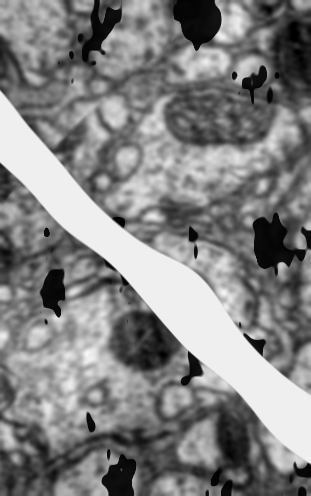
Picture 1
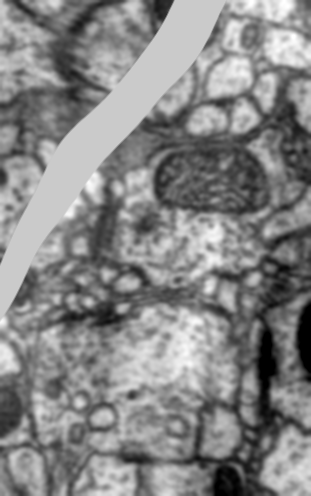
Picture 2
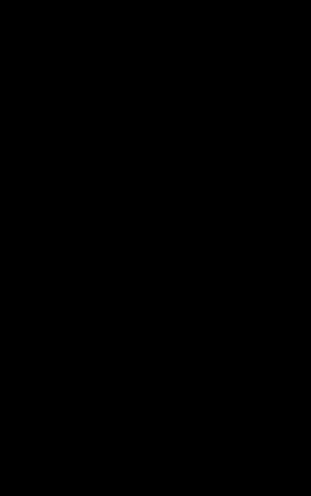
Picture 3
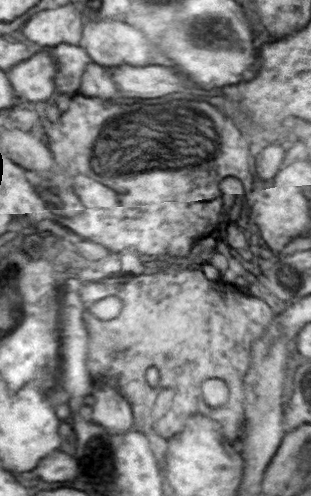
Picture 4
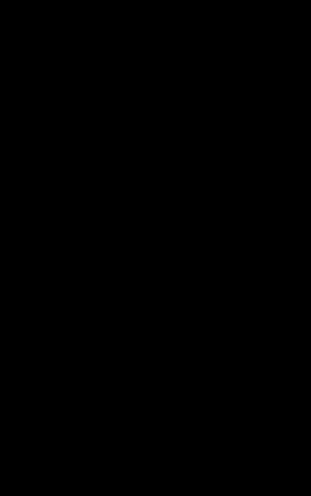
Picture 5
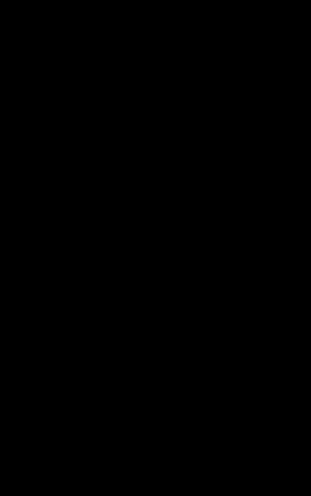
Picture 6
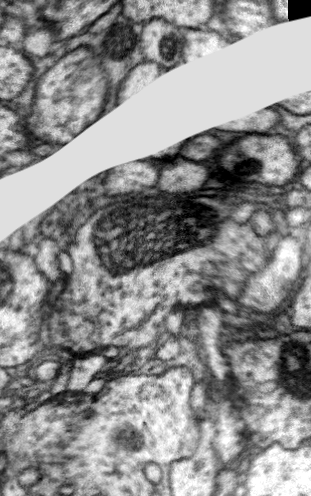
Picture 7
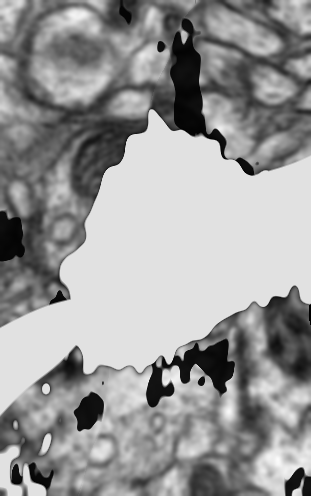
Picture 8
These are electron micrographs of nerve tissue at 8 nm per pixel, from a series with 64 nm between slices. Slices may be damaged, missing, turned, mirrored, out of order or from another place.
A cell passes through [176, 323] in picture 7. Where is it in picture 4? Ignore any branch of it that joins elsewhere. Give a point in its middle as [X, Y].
[129, 263]

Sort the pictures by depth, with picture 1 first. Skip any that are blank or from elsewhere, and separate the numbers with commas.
1, 7, 2, 8, 4

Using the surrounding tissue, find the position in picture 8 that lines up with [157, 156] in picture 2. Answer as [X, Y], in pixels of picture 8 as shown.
[72, 146]

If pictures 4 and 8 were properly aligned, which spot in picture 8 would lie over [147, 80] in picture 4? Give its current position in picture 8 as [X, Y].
[134, 102]

